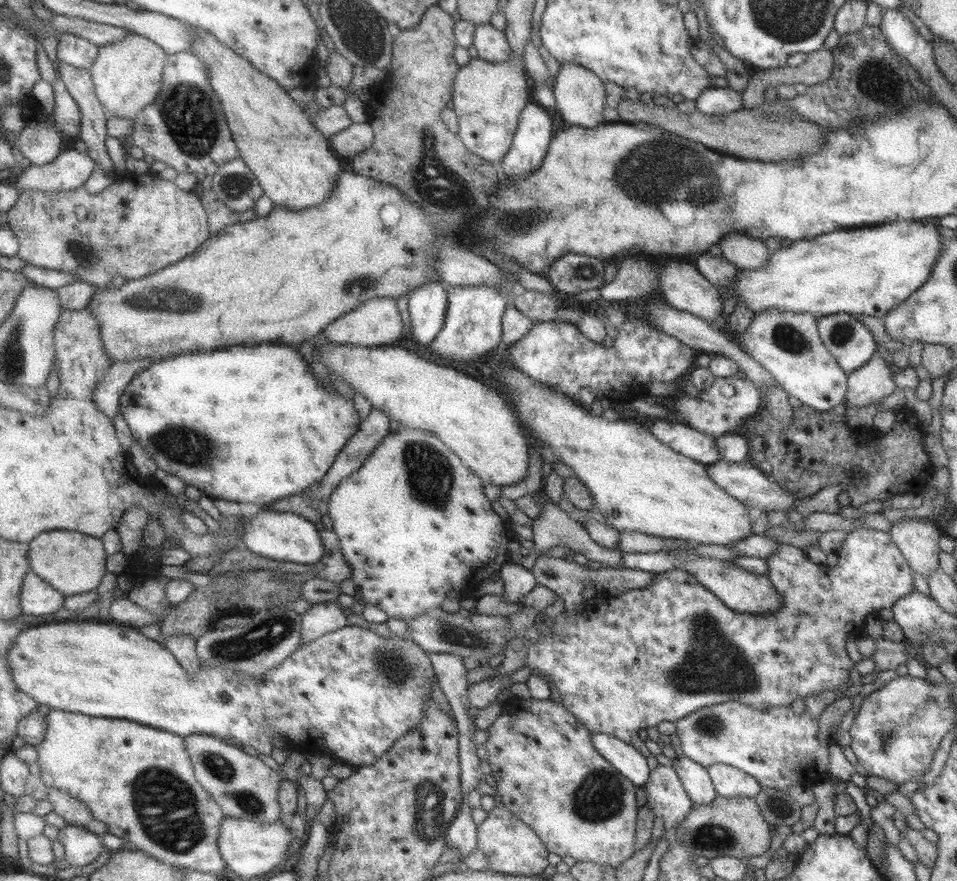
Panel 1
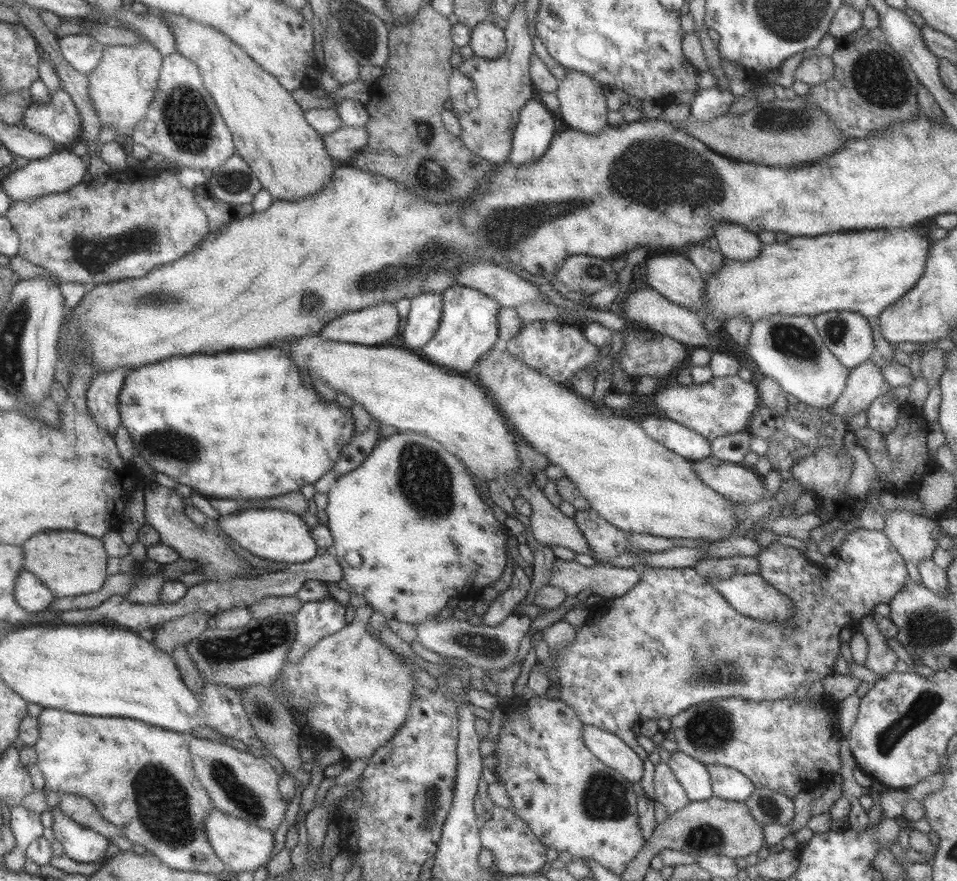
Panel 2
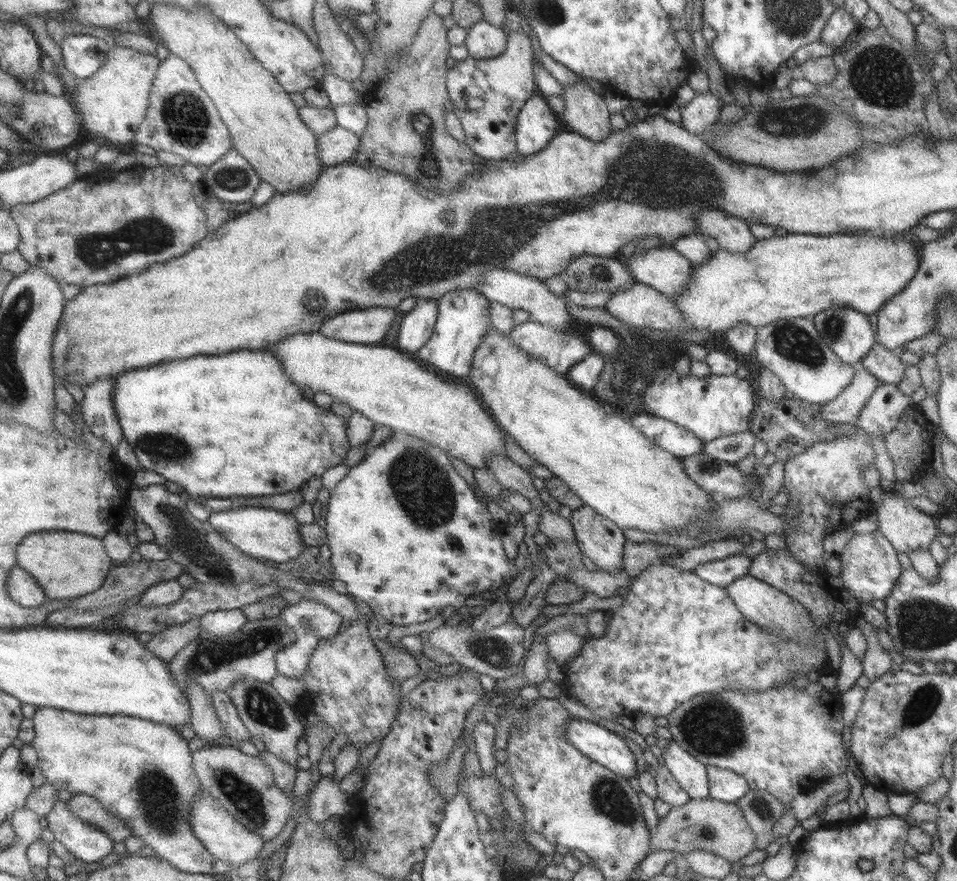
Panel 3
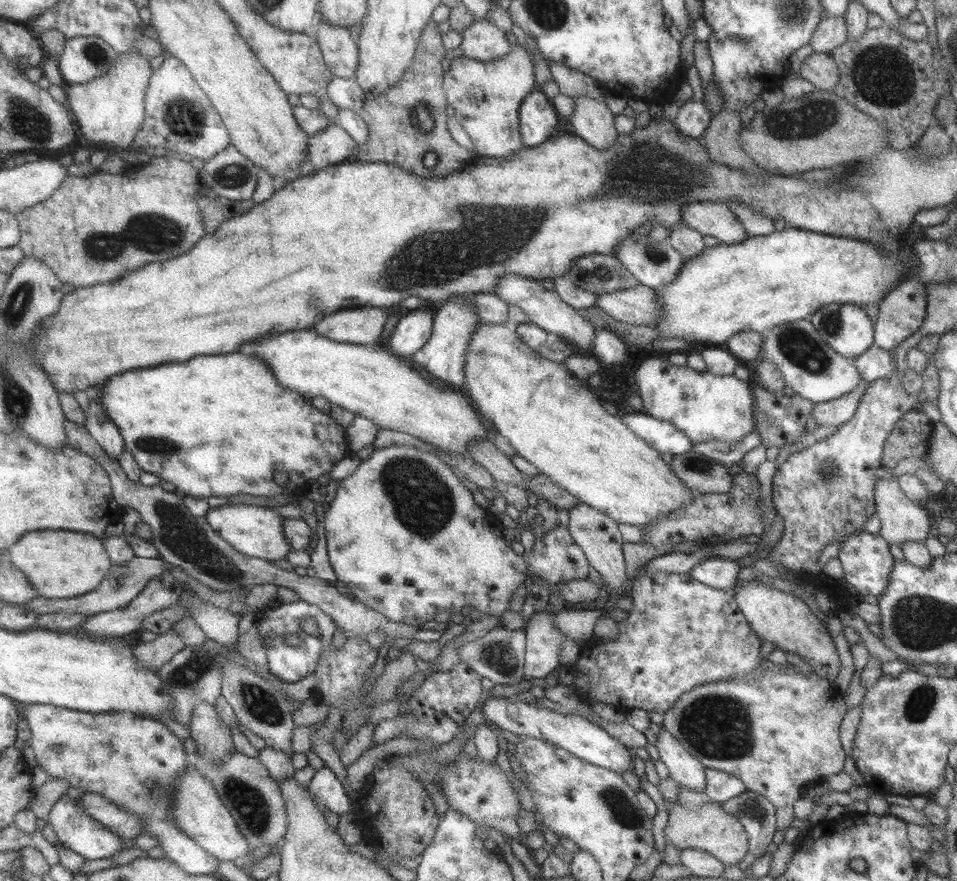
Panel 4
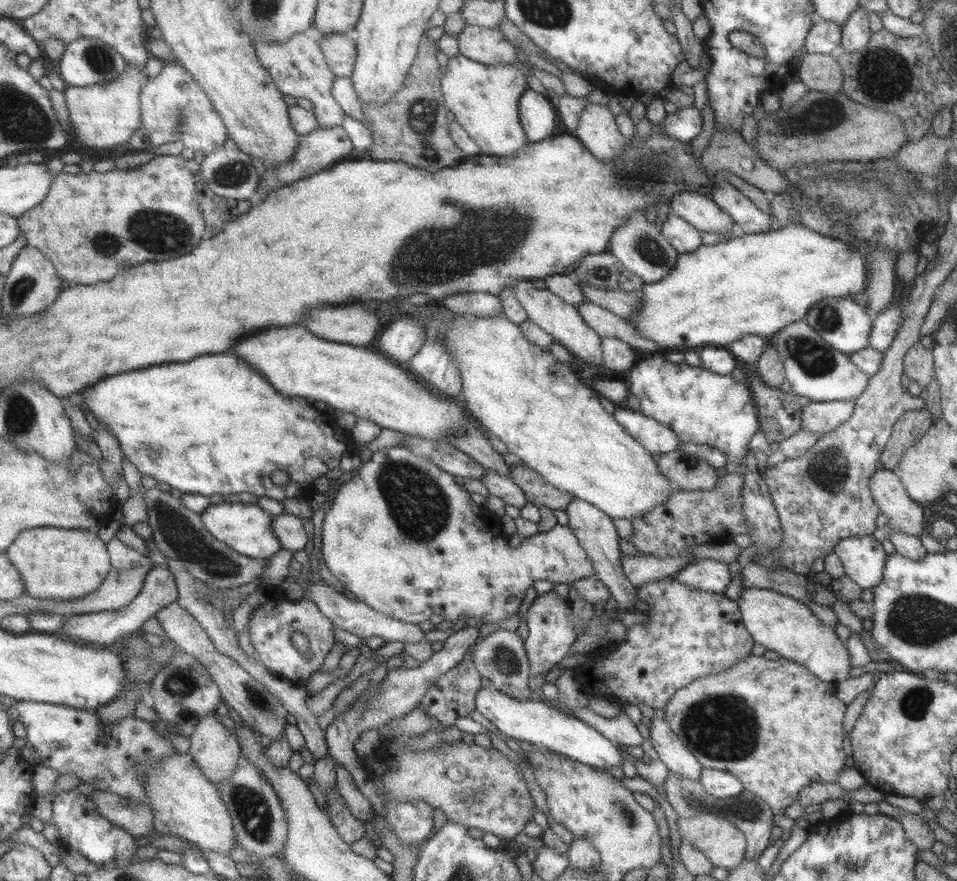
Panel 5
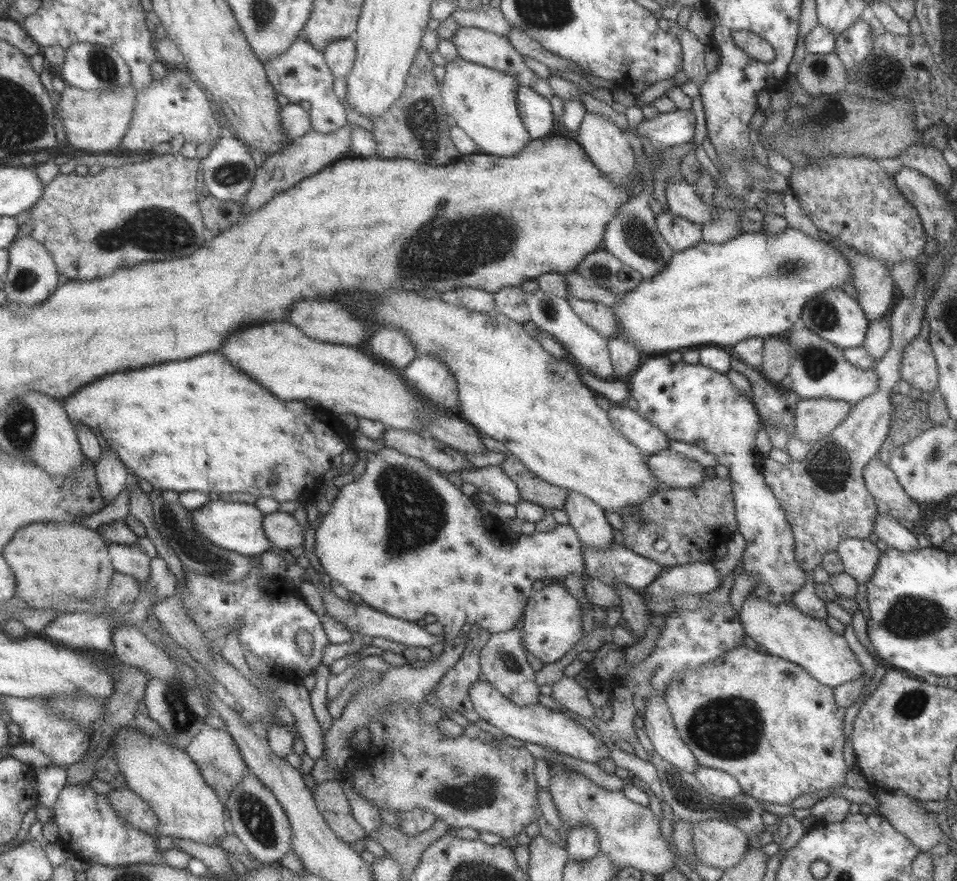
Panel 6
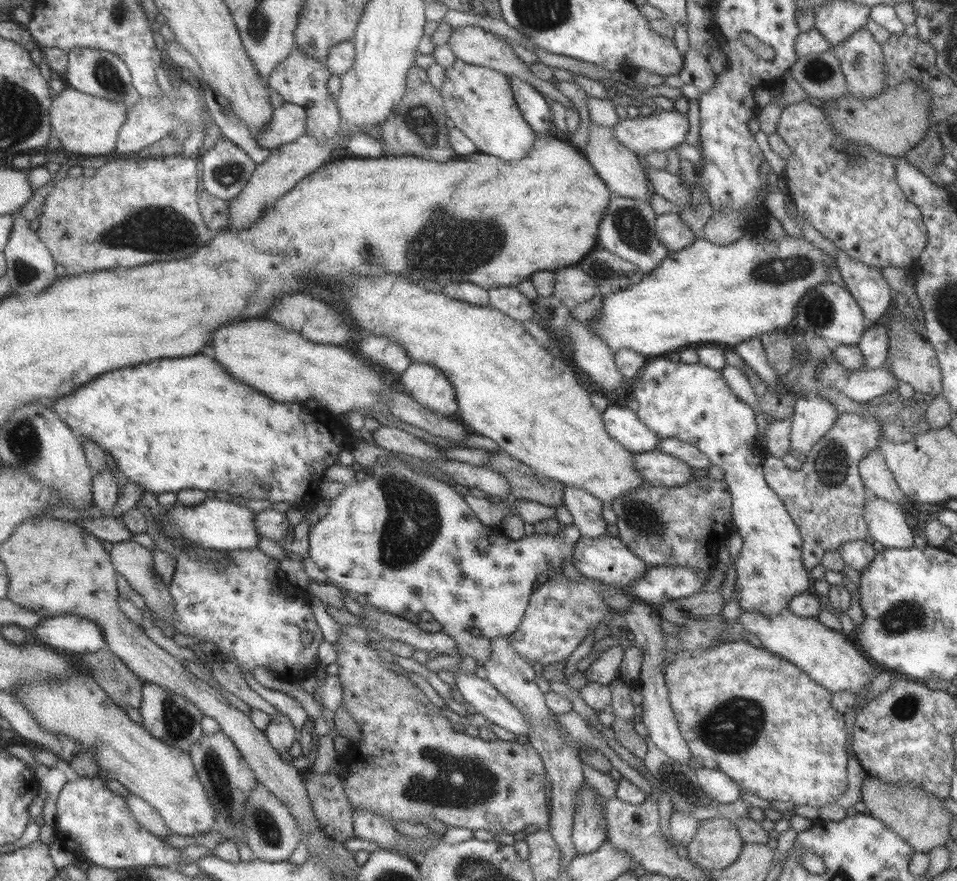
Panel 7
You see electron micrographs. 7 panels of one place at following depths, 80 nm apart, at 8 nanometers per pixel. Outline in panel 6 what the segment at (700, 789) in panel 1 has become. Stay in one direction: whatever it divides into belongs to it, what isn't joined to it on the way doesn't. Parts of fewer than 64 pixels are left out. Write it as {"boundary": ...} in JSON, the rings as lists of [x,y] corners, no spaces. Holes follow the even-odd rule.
{"boundary":[[[649,695],[644,702],[644,731],[655,754],[670,765],[693,773],[698,767],[696,758],[677,734],[664,695]]]}

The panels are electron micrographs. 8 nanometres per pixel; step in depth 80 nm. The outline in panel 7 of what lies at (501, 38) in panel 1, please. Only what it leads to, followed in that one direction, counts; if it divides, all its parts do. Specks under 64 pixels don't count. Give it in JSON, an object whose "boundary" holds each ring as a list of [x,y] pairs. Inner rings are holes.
{"boundary":[[[459,26],[451,31],[451,36],[449,36],[449,40],[447,40],[446,44],[449,50],[451,50],[451,53],[455,56],[455,59],[495,70],[505,76],[515,76],[515,78],[528,82],[539,94],[542,94],[548,102],[557,102],[565,107],[566,111],[573,109],[573,104],[569,102],[549,80],[539,80],[539,77],[531,73],[529,68],[515,55],[505,40],[494,36],[494,34],[491,34],[489,31],[477,28],[477,26]]]}

